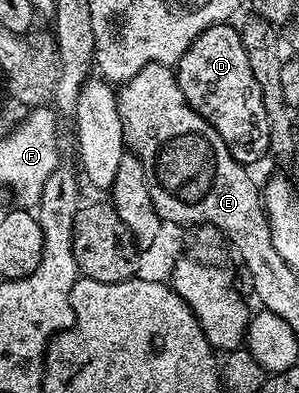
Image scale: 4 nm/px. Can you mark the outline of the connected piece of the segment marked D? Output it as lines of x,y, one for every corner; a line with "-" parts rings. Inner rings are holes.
232,23
213,24
183,54
183,58
177,61
175,71
179,90
187,98
187,102
199,113
227,142
227,150
240,164
253,166
253,163
269,152
269,123
267,122
267,106
263,106
263,94
259,90
259,82
255,82
255,73
251,70
251,62
247,62
247,50
241,41
240,31
232,28

